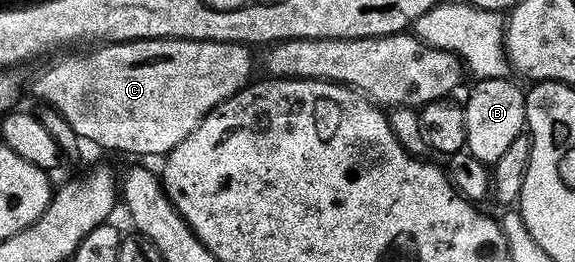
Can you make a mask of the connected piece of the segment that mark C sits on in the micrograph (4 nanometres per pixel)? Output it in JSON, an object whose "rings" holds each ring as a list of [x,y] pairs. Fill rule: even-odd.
{"rings":[[[139,38],[136,42],[116,42],[113,44],[99,45],[99,50],[94,50],[91,54],[78,54],[75,58],[62,58],[55,66],[50,66],[34,82],[34,94],[38,98],[46,101],[45,105],[51,110],[60,112],[68,124],[78,133],[79,139],[95,142],[98,146],[103,146],[106,150],[119,150],[122,154],[159,154],[165,156],[169,154],[184,136],[188,136],[204,120],[208,111],[214,110],[224,100],[228,100],[237,90],[247,85],[251,77],[250,69],[254,62],[250,59],[251,47],[240,44],[228,44],[227,42],[197,42],[196,40],[184,40],[183,38]]]}

